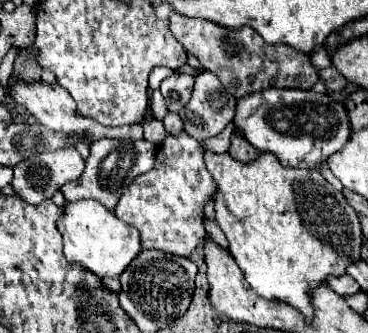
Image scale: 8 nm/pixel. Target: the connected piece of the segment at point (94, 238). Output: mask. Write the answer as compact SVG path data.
M92 199L66 203L62 217L56 221L56 227L64 237L64 257L68 263L80 265L100 279L118 277L120 271L124 271L140 251L140 233L136 227L120 221L102 203Z

